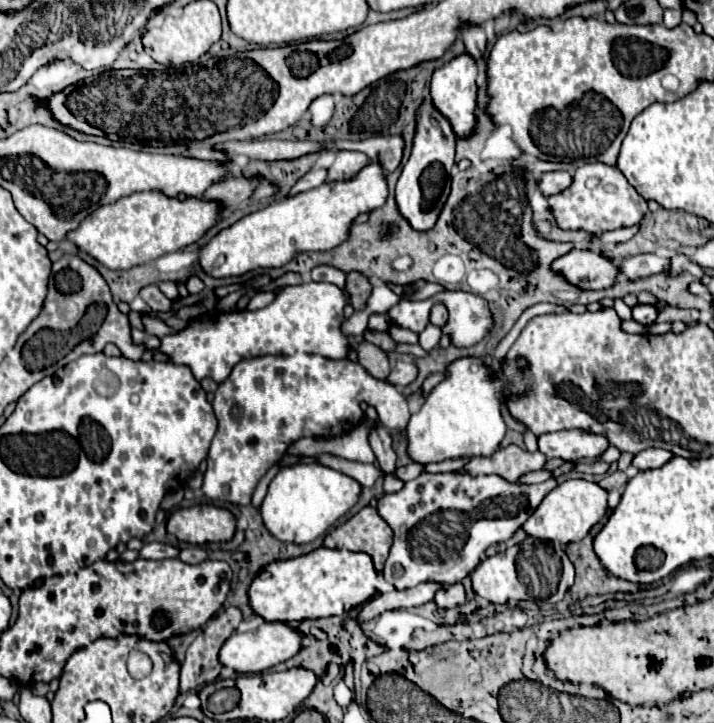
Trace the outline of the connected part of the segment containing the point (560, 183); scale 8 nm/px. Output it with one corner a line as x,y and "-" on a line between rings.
549,171
537,181
537,189
543,195
555,195
563,191
563,187
569,187
569,185
571,185
571,173
567,171

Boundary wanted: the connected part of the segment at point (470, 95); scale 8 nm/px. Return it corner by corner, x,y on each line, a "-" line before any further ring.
463,53
455,59
451,59
449,63
445,63
443,67
433,71
433,79
431,79
431,99
435,103
435,107
439,111
443,111
443,115
447,115
447,119
451,121
453,131
459,137
467,137
471,135
473,127
475,127
475,105
477,105
477,63
469,53

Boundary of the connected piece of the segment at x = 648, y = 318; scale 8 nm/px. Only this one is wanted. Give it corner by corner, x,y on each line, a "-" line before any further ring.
637,305
633,307
633,319
641,325
651,325
657,317
657,309
653,305

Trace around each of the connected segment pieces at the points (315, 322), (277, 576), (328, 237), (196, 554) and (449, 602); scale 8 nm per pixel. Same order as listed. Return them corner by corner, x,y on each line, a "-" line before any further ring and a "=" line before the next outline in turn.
307,283
299,287
283,287
283,291
273,299
273,303
259,311
233,311
233,313
217,313
217,317
195,319
185,331
163,337
161,353
165,353
171,363
187,365
195,379
201,381
203,377
211,377
215,383
223,383
239,361
261,355
291,355
295,351
305,351
327,359
345,359
349,351
349,339
341,333
343,307
345,307
345,295
339,287
331,283
=
315,549
303,557
267,565
249,587
249,603
265,621
305,621
345,615
377,593
377,571
367,553
345,549
=
369,163
351,181
323,185
275,201
255,213
245,215
231,227
219,231
207,245
201,247
197,263
199,267
215,277
241,277
255,269
277,269
289,263
297,253
305,251
327,251
343,243
349,235
349,227
359,213
377,209
387,199
387,183
379,163
=
185,547
179,551
179,559
183,563
201,563
207,557
207,551
201,547
=
455,583
455,585
441,587
441,589
435,593
435,603
437,603
437,607
441,607
441,609
449,609
449,607
463,605
463,603
465,603
465,589
463,589
463,585
461,585
461,583

